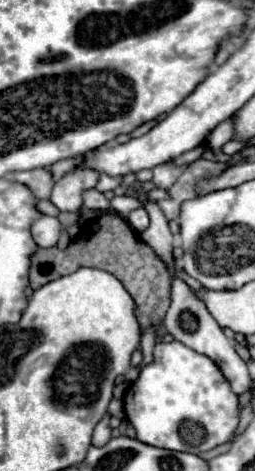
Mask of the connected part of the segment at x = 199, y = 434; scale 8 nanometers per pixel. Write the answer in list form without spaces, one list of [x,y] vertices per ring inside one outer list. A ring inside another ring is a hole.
[[[179,341],[157,343],[153,363],[145,365],[123,399],[125,415],[141,443],[187,453],[203,453],[233,441],[239,425],[237,395],[219,367]]]

